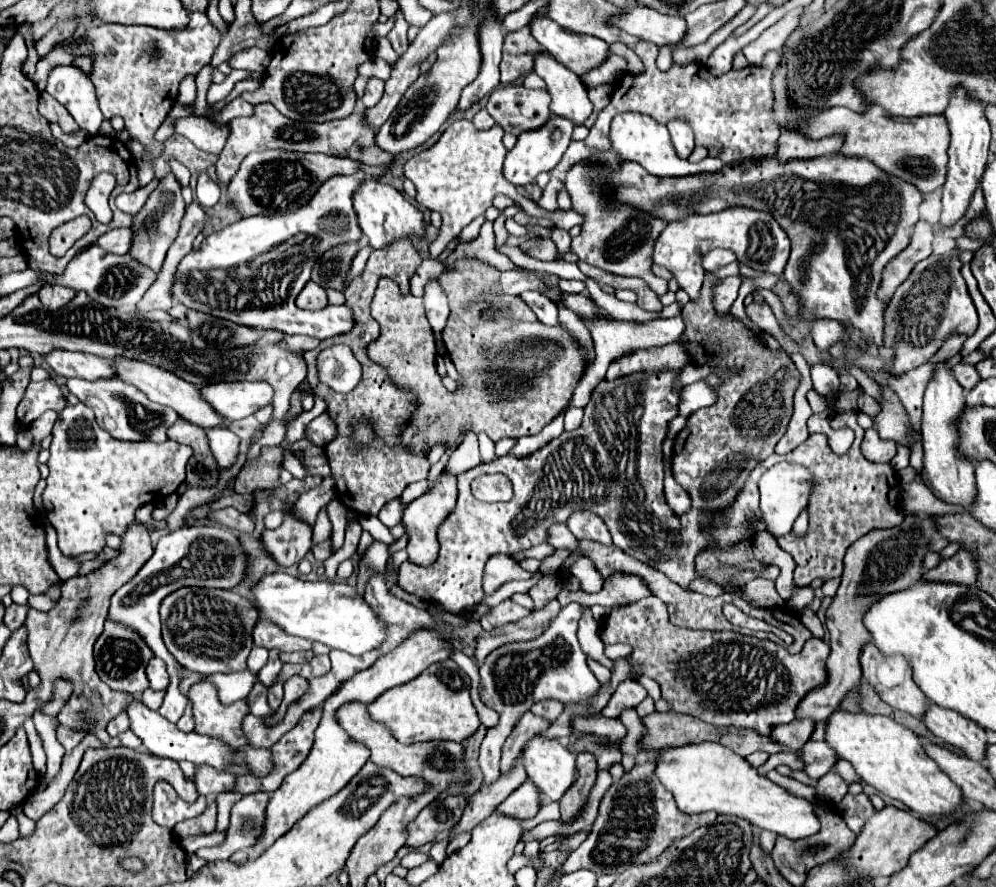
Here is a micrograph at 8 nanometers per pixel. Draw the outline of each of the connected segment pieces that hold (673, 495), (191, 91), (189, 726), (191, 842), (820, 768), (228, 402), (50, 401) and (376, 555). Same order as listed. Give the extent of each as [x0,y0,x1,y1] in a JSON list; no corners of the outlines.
[[665,466,691,516],[179,76,197,104],[177,698,193,732],[180,832,225,854],[801,720,839,784],[201,382,273,422],[17,378,67,428],[357,542,389,594]]

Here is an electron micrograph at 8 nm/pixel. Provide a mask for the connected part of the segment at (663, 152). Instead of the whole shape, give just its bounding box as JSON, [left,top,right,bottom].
[611,112,725,176]

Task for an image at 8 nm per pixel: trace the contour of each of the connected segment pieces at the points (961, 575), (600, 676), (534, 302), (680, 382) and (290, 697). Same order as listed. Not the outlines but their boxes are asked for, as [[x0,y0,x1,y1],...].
[[921,550,977,586],[587,660,611,684],[523,294,557,326],[675,364,701,388],[265,676,307,724]]

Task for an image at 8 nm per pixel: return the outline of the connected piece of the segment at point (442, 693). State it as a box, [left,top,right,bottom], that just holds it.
[367,660,481,744]

